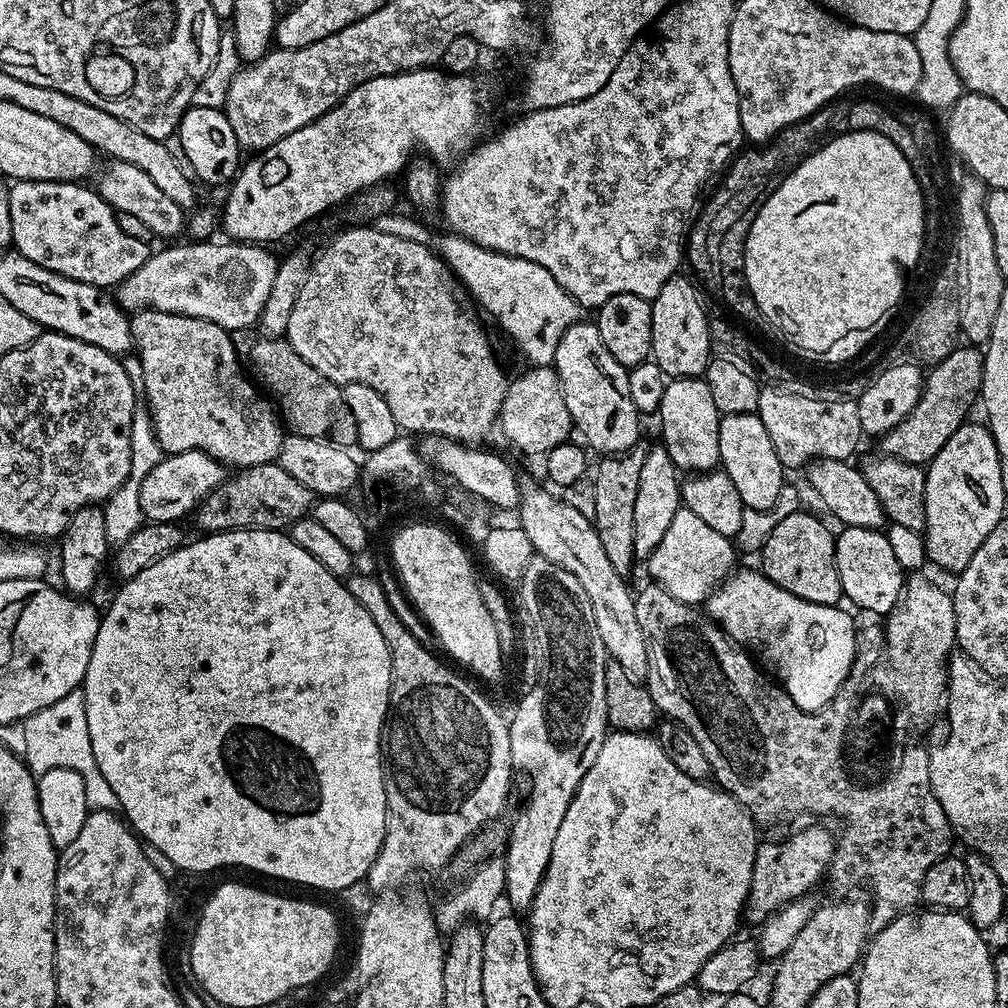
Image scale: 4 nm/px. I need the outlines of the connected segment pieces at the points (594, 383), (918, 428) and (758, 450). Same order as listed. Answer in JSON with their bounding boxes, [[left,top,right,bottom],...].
[[554,322,641,454],[879,346,984,466],[720,414,786,510]]

